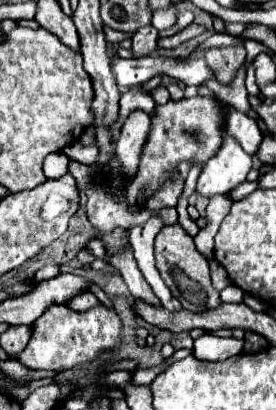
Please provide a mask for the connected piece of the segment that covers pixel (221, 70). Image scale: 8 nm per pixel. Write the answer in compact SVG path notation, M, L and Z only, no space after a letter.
M242 44L224 46L224 48L208 48L205 51L205 60L216 72L216 80L220 80L222 84L228 84L236 76L236 70L246 60L246 50Z

